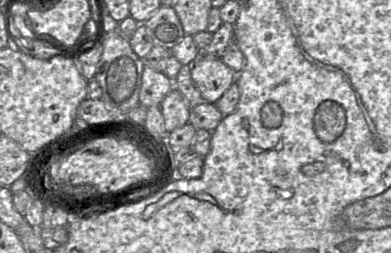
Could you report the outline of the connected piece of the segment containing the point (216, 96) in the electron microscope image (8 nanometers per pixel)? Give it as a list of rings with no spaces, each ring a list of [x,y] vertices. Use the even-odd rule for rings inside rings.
[[[200,56],[191,65],[191,76],[203,101],[215,104],[236,82],[237,74],[220,58]]]

